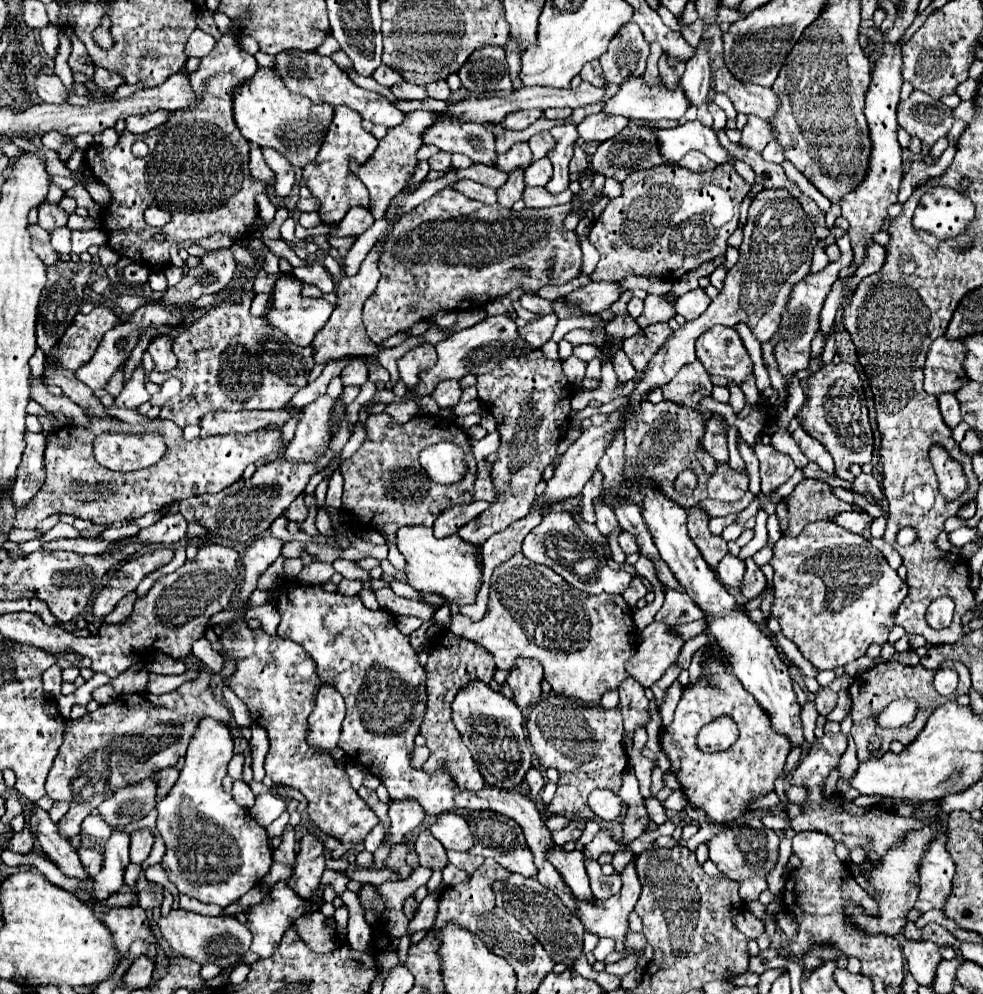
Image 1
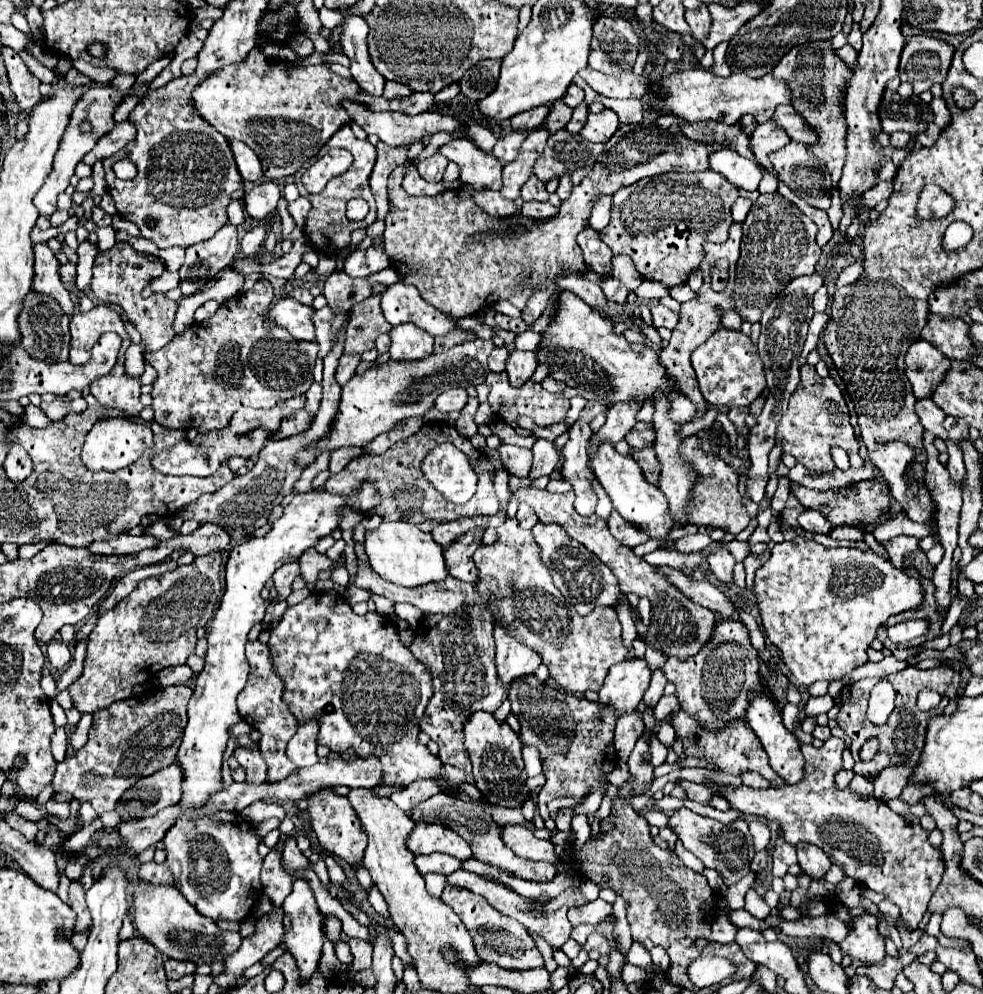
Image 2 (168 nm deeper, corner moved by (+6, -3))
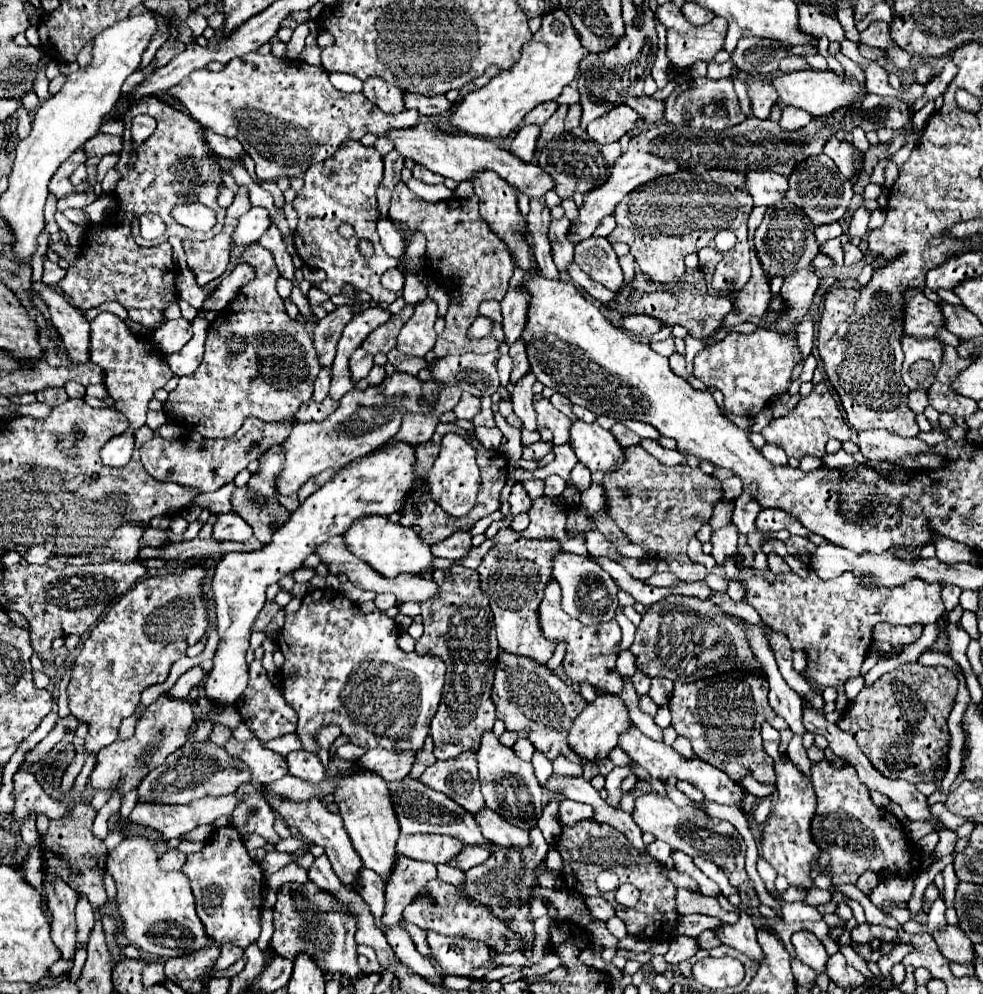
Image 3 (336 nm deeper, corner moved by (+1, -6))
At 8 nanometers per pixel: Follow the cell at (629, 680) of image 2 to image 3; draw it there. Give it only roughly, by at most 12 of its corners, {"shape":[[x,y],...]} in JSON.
{"shape":[[601,694],[575,720],[569,744],[599,762],[633,728],[619,694]]}

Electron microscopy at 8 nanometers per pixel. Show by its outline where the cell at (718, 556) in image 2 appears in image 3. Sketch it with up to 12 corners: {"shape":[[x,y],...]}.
{"shape":[[735,524],[713,530],[713,552],[717,564],[737,554]]}

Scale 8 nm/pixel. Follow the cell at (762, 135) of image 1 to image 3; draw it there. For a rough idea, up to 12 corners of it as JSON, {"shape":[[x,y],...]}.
{"shape":[[783,108],[781,130],[795,132],[811,122],[811,114]]}

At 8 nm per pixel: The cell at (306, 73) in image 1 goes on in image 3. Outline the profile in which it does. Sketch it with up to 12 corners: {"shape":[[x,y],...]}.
{"shape":[[419,122],[395,150],[457,182],[493,170],[529,198],[553,190],[539,166],[487,138]]}

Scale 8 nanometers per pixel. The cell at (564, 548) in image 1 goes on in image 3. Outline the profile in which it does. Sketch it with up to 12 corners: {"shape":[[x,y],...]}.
{"shape":[[557,552],[563,610],[583,624],[615,618],[617,584],[591,558]]}

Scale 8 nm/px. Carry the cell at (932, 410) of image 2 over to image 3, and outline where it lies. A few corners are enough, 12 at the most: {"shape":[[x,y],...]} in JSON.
{"shape":[[925,390],[909,392],[909,408],[921,414],[927,406]]}

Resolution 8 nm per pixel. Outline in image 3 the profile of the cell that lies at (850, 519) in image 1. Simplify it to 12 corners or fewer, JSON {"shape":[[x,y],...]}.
{"shape":[[779,508],[761,510],[757,530],[807,538],[811,534],[799,520]]}

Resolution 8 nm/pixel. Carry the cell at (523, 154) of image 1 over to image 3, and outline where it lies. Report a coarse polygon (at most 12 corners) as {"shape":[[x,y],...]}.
{"shape":[[523,126],[511,154],[531,162],[539,126]]}

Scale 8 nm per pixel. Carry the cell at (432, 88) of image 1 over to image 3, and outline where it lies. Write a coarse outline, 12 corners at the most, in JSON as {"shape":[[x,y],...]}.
{"shape":[[257,52],[171,94],[237,138],[257,178],[301,178],[347,140],[411,128],[323,66]]}

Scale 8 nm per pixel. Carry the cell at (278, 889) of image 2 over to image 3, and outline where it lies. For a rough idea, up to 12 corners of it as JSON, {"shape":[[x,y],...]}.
{"shape":[[309,884],[279,888],[273,950],[355,978],[355,922]]}

